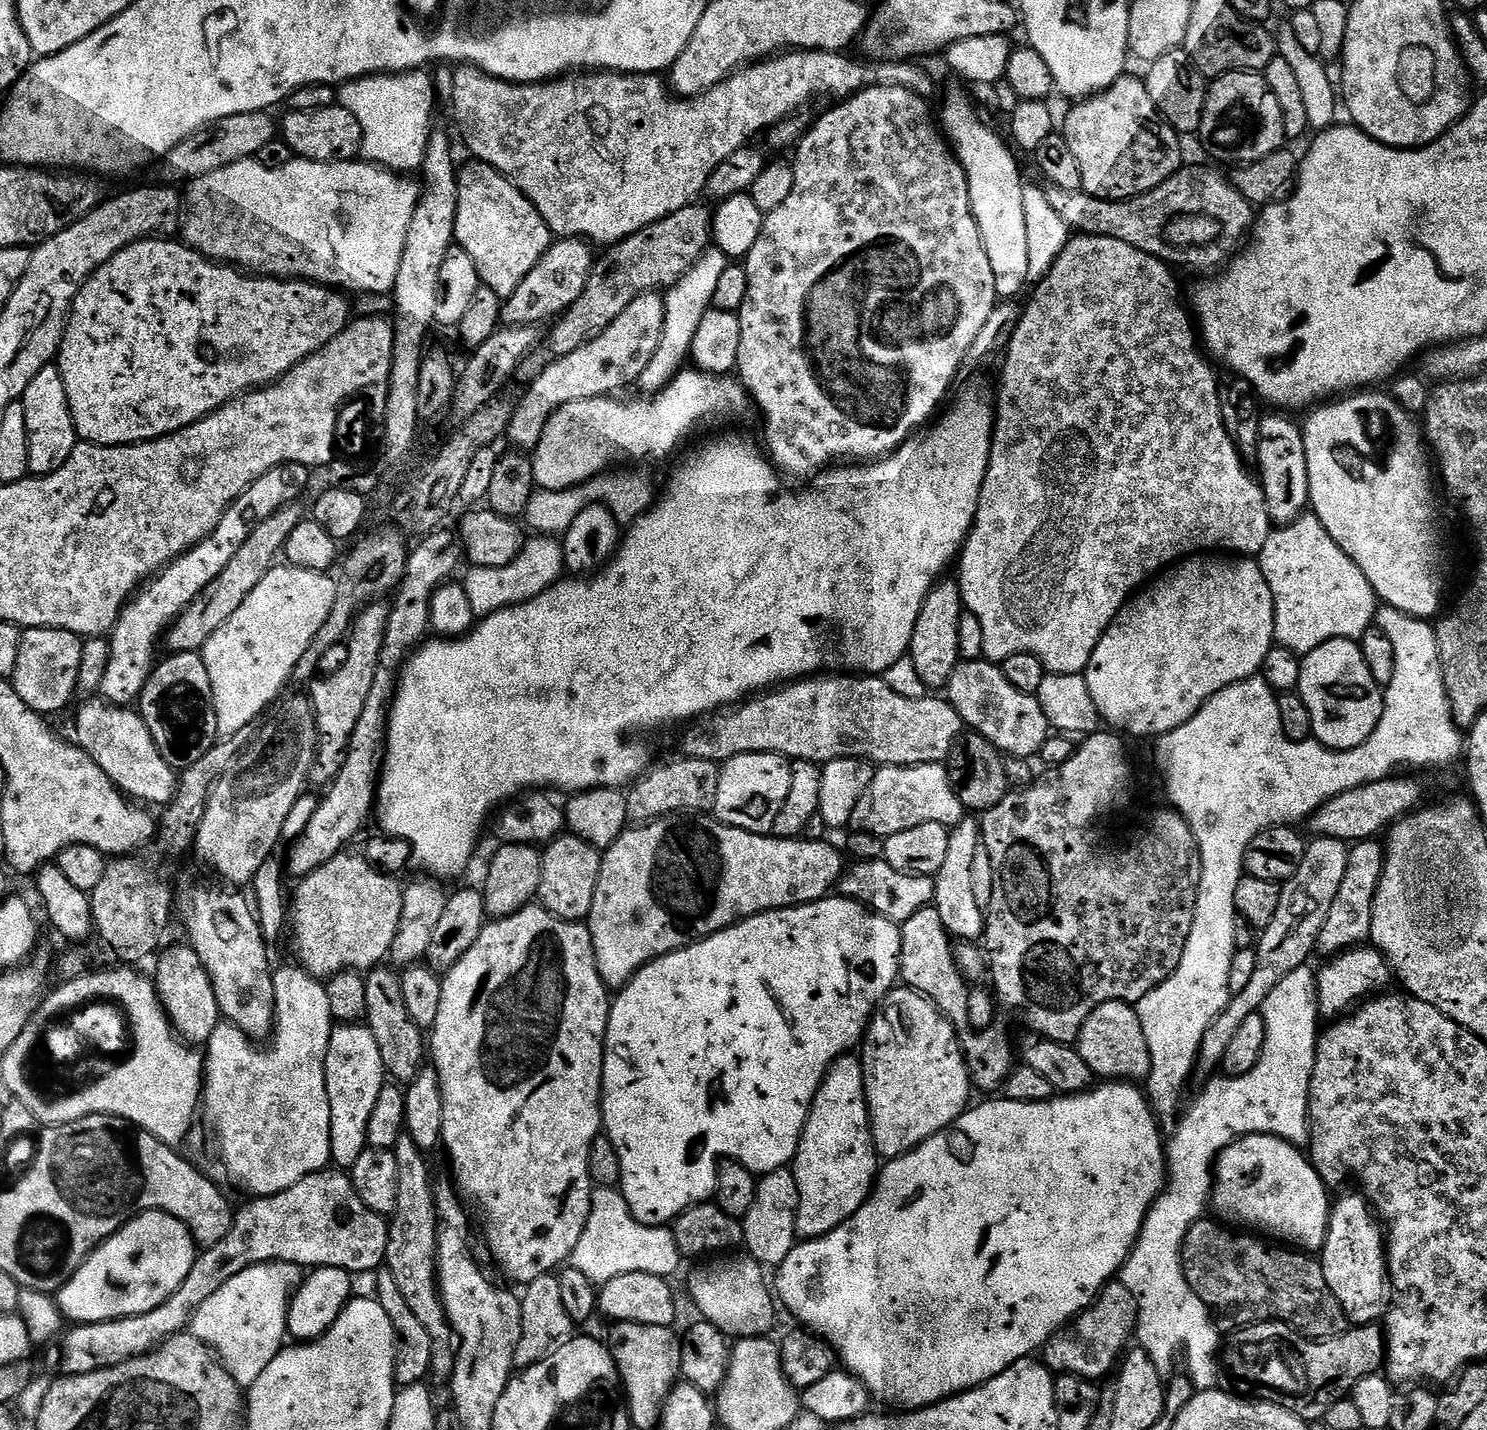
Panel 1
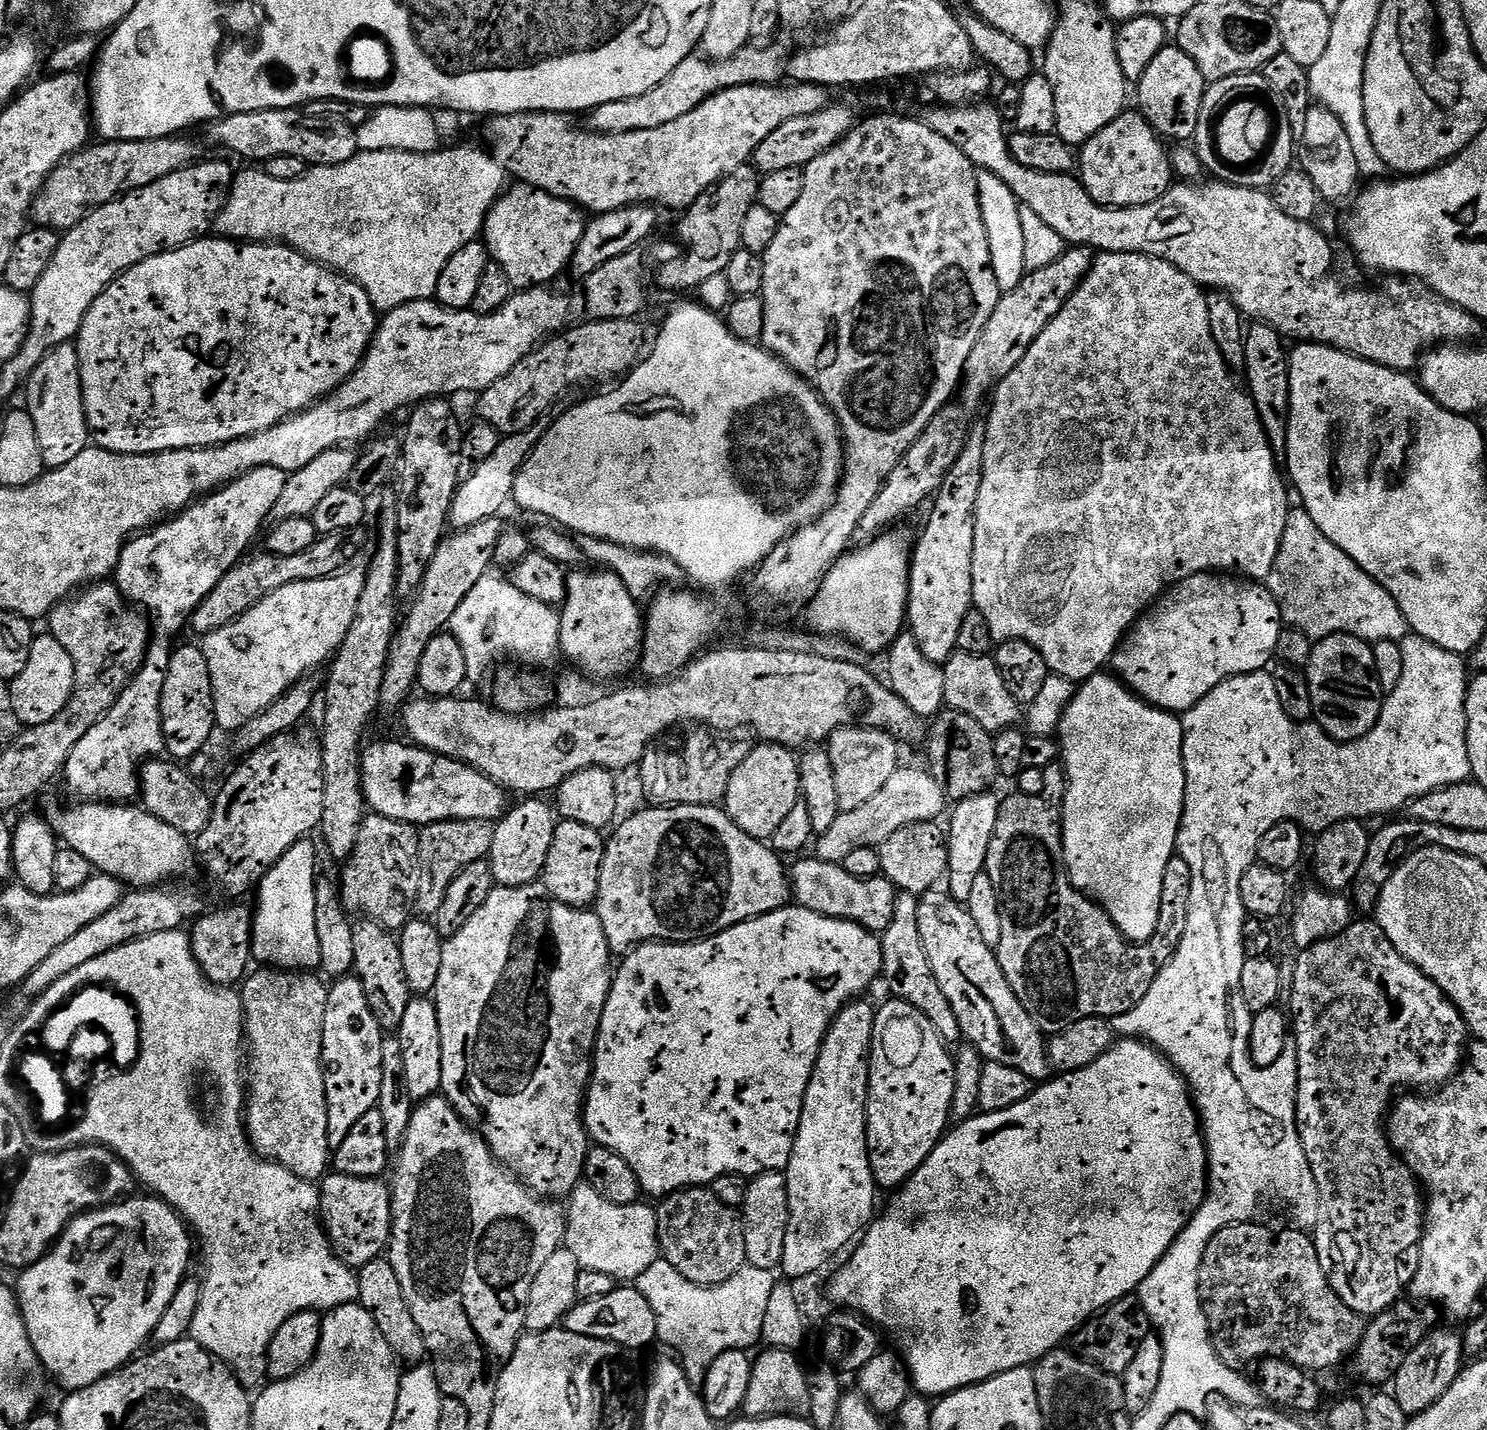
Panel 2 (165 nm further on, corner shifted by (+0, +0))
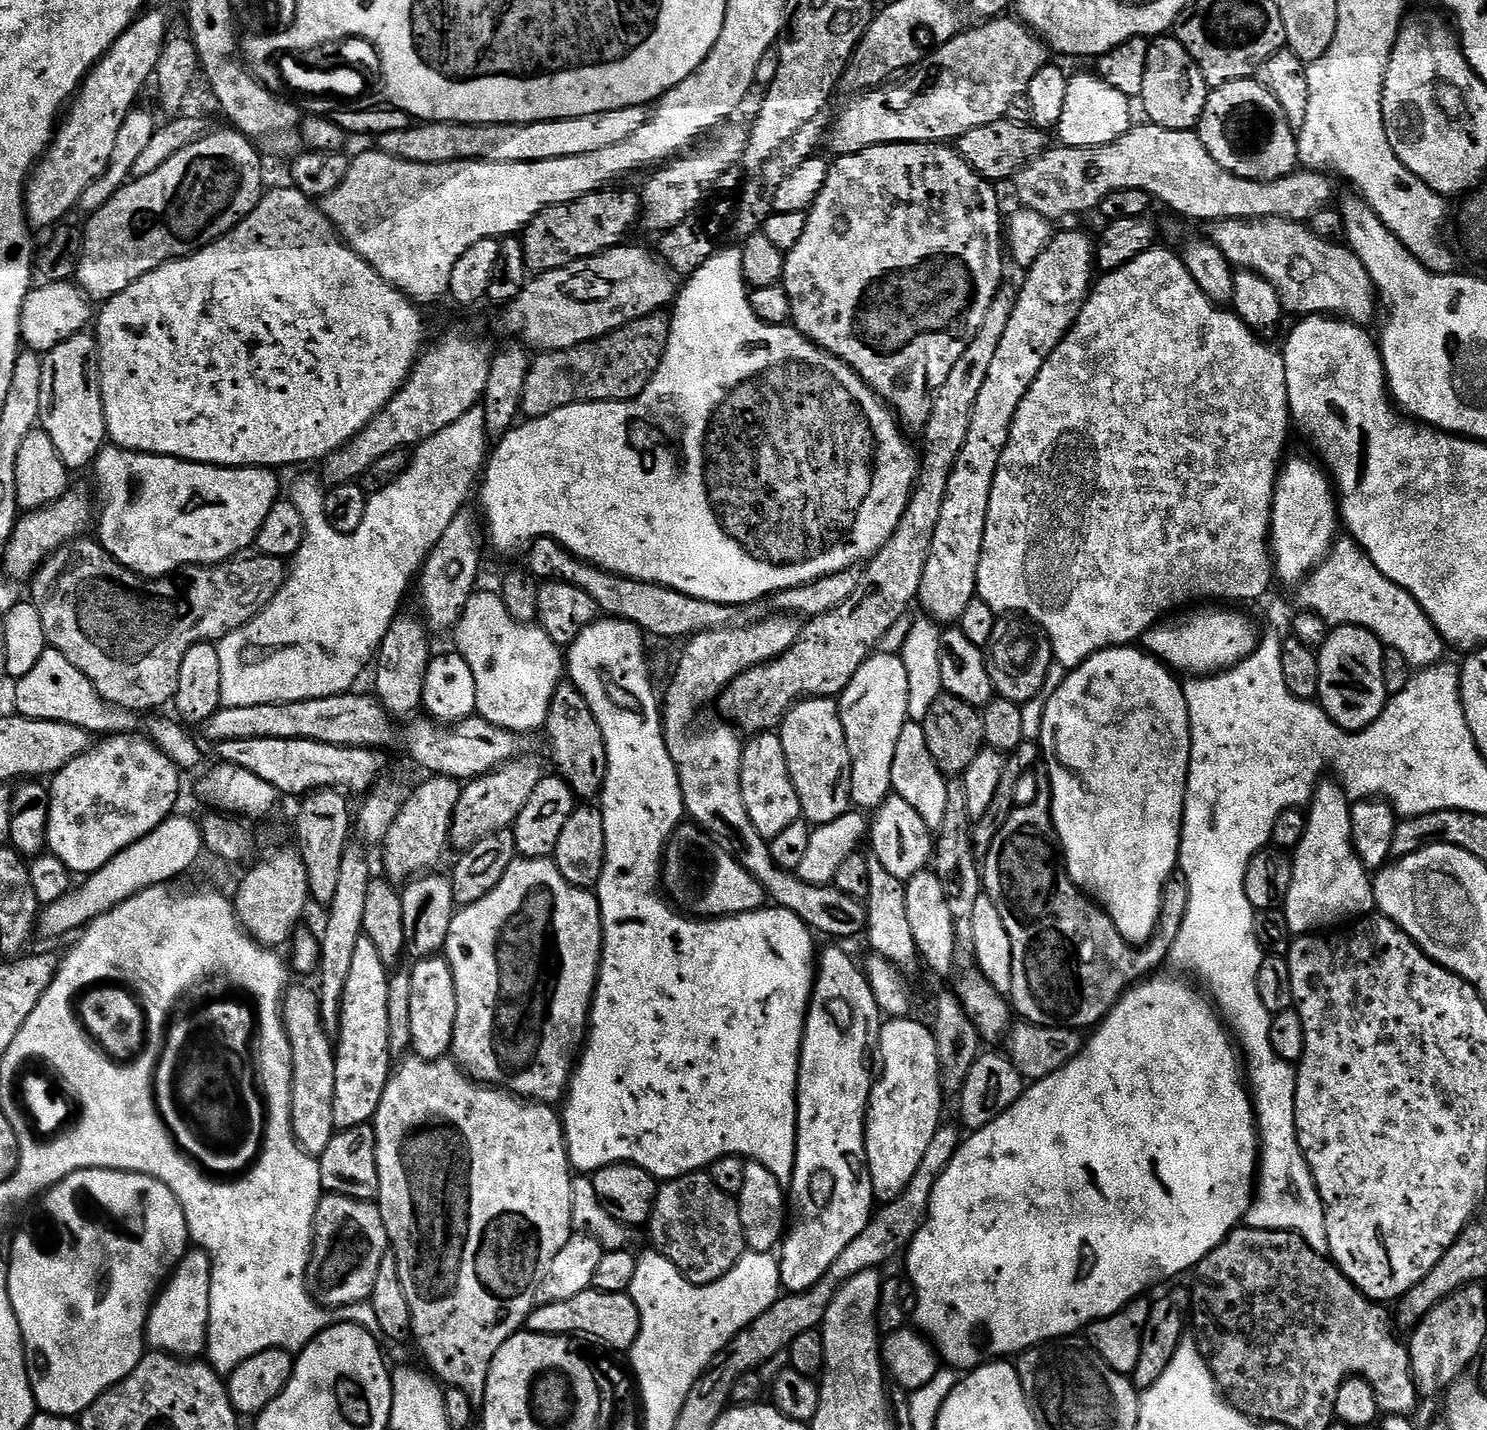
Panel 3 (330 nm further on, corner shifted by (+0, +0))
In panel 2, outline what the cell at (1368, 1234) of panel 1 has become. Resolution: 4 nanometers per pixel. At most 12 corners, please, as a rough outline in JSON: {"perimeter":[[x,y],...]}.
{"perimeter":[[1360,918],[1290,972],[1318,1262],[1365,1318],[1426,1223],[1400,1090],[1462,1014]]}

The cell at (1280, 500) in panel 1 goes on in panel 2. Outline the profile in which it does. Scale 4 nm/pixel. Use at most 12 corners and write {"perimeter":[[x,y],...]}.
{"perimeter":[[1263,322],[1244,334],[1246,387],[1278,453],[1288,441],[1289,349]]}

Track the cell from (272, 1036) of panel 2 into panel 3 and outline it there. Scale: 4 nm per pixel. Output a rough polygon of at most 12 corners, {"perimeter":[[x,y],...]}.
{"perimeter":[[289,987],[296,1141],[320,1157],[334,1126],[334,1044],[320,997]]}

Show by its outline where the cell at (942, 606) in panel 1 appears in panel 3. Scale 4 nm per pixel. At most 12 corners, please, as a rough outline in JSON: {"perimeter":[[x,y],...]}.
{"perimeter":[[1060,232],[1027,269],[974,401],[918,604],[977,599],[990,490],[1038,370],[1092,291],[1096,244]]}

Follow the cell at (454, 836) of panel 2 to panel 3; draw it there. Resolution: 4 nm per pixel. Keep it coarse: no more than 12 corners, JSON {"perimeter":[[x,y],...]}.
{"perimeter":[[521,754],[463,785],[453,849],[511,828],[546,774]]}

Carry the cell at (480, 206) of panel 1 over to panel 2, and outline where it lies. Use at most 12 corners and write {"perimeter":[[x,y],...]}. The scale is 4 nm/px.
{"perimeter":[[509,187],[483,243],[513,289],[551,285],[582,242],[585,213]]}

